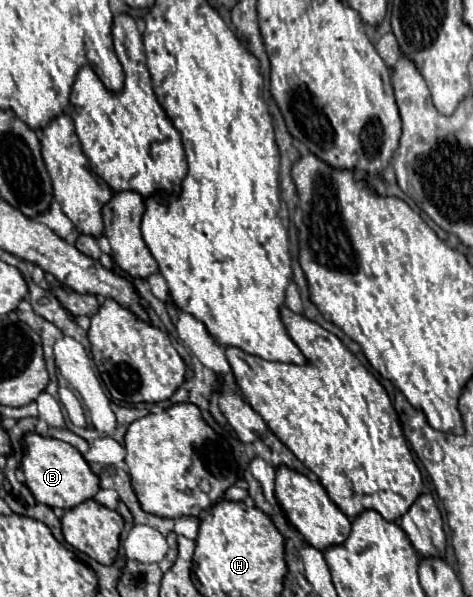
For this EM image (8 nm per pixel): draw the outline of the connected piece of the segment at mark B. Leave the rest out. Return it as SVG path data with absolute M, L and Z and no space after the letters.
M28 432L22 438L24 456L20 462L20 470L24 472L24 484L36 498L36 502L46 504L50 508L72 508L88 498L94 498L98 486L98 476L90 470L88 462L82 458L82 454L56 438L44 438L40 434Z

